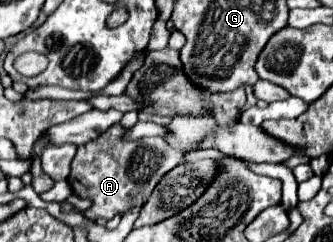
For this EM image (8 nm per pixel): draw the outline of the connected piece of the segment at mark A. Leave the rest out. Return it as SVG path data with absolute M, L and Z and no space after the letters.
M118 124L108 128L104 134L100 134L98 140L78 146L78 152L72 160L68 184L78 198L92 202L92 206L82 212L92 222L98 218L110 220L114 214L124 214L126 210L130 210L130 206L142 206L160 178L168 170L184 162L182 154L170 148L160 136L124 142L120 138L120 132L124 132L124 128Z

